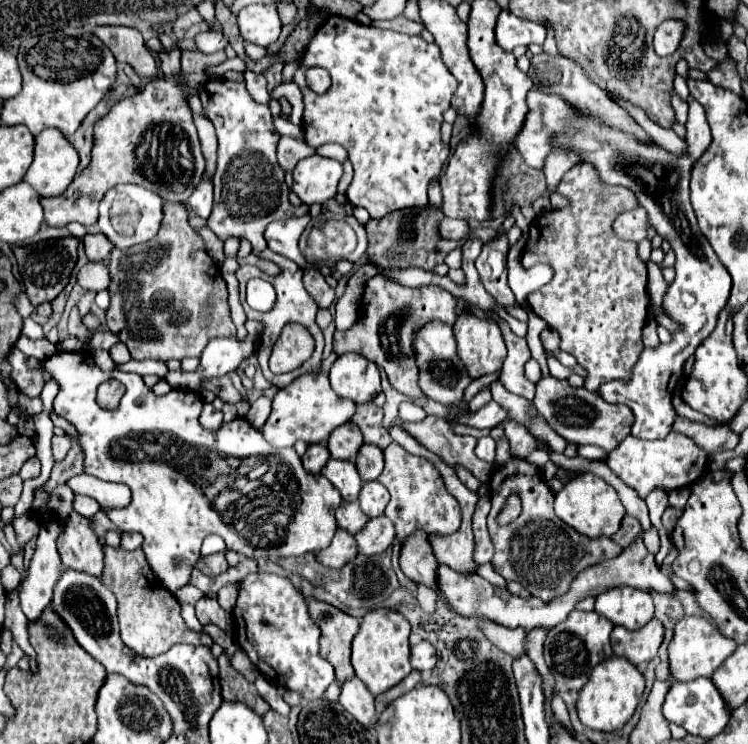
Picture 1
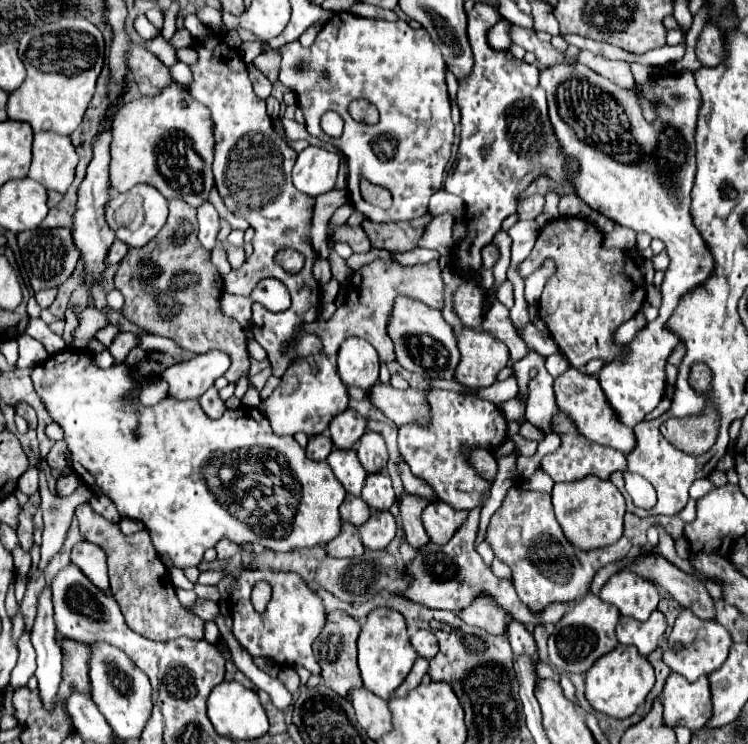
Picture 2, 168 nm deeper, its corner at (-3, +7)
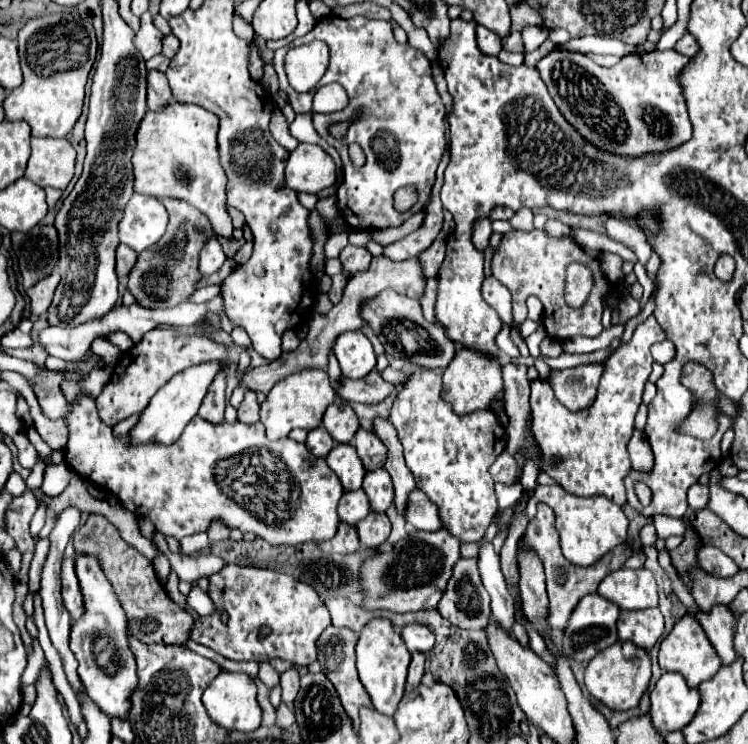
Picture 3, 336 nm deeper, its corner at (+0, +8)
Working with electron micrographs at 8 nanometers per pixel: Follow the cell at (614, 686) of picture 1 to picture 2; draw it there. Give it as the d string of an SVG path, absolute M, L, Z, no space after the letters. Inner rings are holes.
M618 644L610 654L604 654L594 662L594 666L586 672L586 698L594 710L604 712L612 718L628 718L636 712L640 704L644 704L648 692L654 686L654 668L634 650L634 646Z

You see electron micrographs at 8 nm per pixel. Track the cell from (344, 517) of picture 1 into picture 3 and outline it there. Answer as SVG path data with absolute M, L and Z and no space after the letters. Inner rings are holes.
M363 489L359 491L345 491L341 501L339 501L339 519L343 523L349 523L349 525L355 525L357 521L361 521L363 517L369 515L369 501L367 501L367 495Z

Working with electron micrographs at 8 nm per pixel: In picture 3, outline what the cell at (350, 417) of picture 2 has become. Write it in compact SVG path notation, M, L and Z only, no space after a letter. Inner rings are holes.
M339 401L323 415L323 427L337 443L351 443L359 429L359 419L349 403Z

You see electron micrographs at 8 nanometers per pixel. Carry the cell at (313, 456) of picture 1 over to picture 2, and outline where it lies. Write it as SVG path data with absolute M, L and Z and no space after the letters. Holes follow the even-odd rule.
M318 434L318 436L312 436L308 446L306 446L306 454L312 458L312 460L324 460L330 452L332 452L334 444L330 440L328 434Z

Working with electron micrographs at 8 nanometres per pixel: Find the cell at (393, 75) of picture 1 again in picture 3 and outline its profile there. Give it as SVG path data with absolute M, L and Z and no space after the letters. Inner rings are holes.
M329 15L325 19L319 19L313 31L309 31L305 37L297 37L289 45L275 51L273 67L279 75L281 91L287 93L287 99L295 113L311 111L315 89L307 93L297 93L295 89L291 89L285 77L283 57L291 47L315 39L325 41L329 47L329 67L317 87L327 83L339 83L347 89L349 95L349 105L345 109L335 113L313 113L315 131L329 145L333 145L343 159L343 181L337 189L339 215L351 229L399 227L405 219L409 219L413 213L427 205L431 187L435 183L437 165L447 149L445 105L435 89L435 81L431 77L431 63L411 45L397 43L389 21L367 17L341 19L337 15ZM353 115L359 115L359 119L349 125L343 139L335 139L329 127L347 121ZM349 143L359 143L365 151L367 163L361 169L353 169L347 157ZM407 185L413 185L417 189L419 199L409 211L397 213L393 207L393 193L399 187Z

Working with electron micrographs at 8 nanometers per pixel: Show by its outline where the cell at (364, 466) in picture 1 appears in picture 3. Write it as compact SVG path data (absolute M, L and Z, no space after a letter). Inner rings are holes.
M359 429L359 433L355 433L353 445L357 449L359 459L363 461L365 471L375 471L375 469L381 469L385 465L387 447L381 443L379 437L375 437L373 431Z

